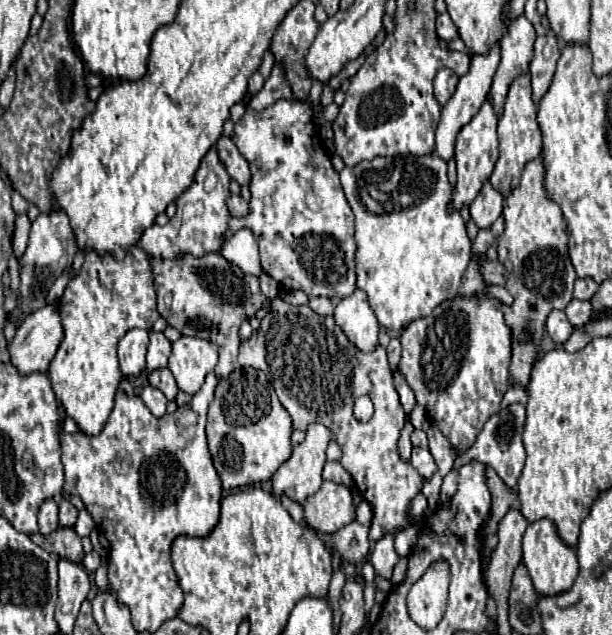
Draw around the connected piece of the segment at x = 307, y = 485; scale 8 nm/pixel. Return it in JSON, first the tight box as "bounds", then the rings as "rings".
{"bounds":[272,423,332,503],"rings":[[[312,423],[306,431],[304,431],[304,441],[292,447],[292,455],[286,463],[282,463],[282,467],[274,473],[272,477],[272,489],[274,495],[288,495],[290,499],[304,503],[304,499],[308,495],[314,495],[320,485],[322,485],[322,467],[326,463],[326,447],[332,441],[332,431],[328,427],[324,427],[322,423]]]}

